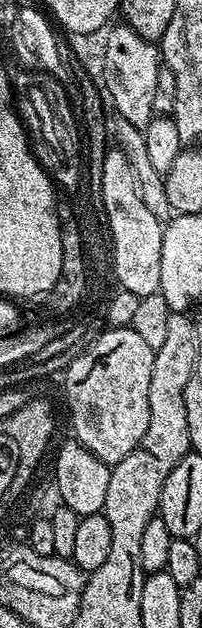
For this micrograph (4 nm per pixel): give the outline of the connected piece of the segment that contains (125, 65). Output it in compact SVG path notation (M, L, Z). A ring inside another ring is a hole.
M128 25L121 26L111 26L105 32L104 46L106 52L102 58L100 79L104 84L105 94L112 107L112 102L114 102L115 108L113 107L113 110L116 114L124 117L124 121L129 121L130 124L145 129L156 114L153 102L160 66L160 51L151 40L140 37L140 33L132 31ZM104 82L106 82L106 87Z

